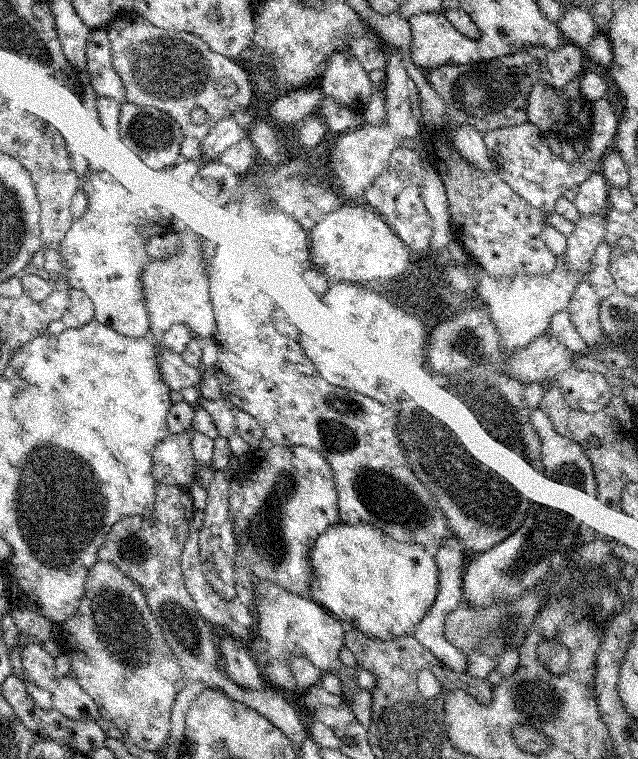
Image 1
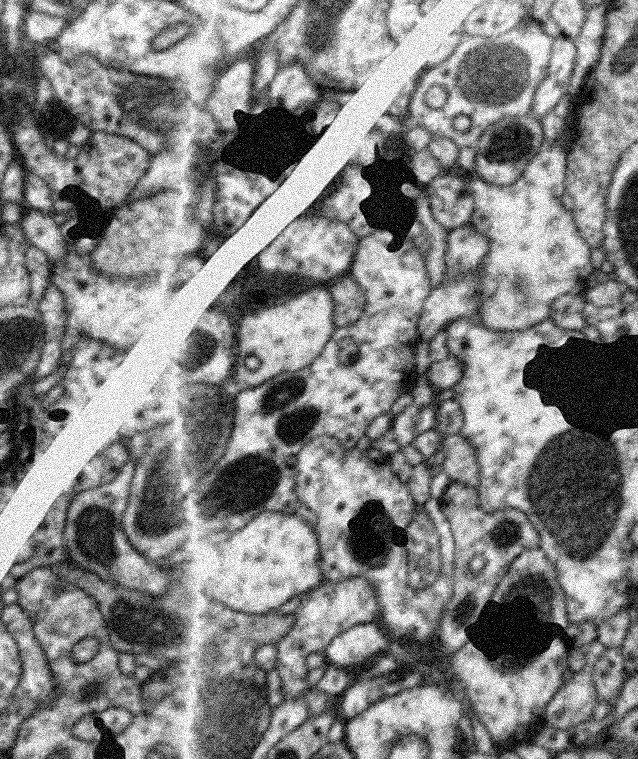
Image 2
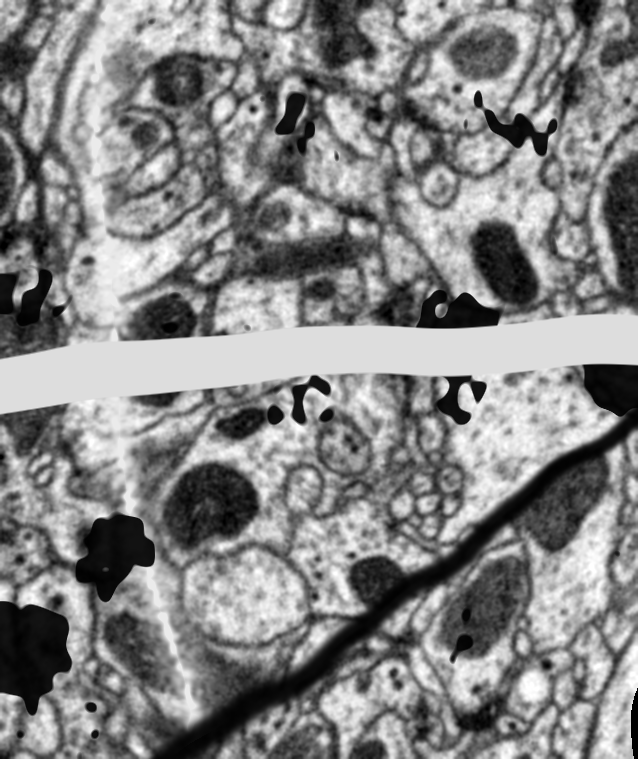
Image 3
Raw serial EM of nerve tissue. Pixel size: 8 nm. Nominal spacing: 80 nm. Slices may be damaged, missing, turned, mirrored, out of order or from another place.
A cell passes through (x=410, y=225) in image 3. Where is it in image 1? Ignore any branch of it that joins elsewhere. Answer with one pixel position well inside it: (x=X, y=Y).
(x=105, y=252)

